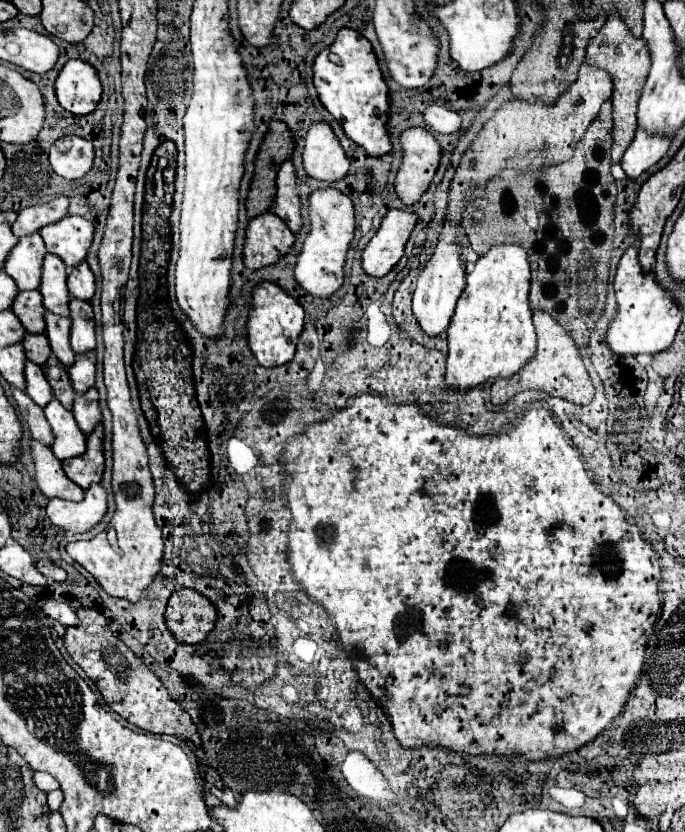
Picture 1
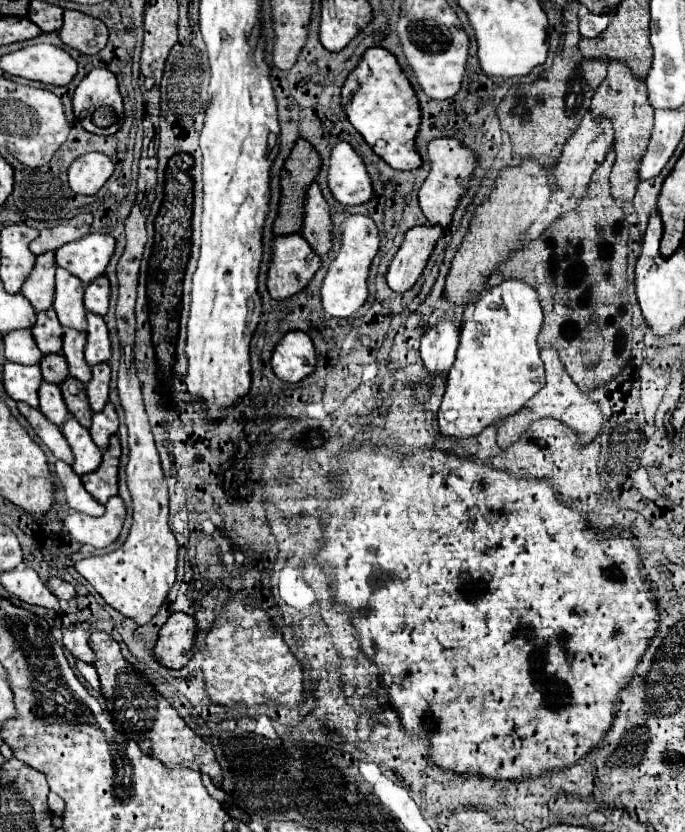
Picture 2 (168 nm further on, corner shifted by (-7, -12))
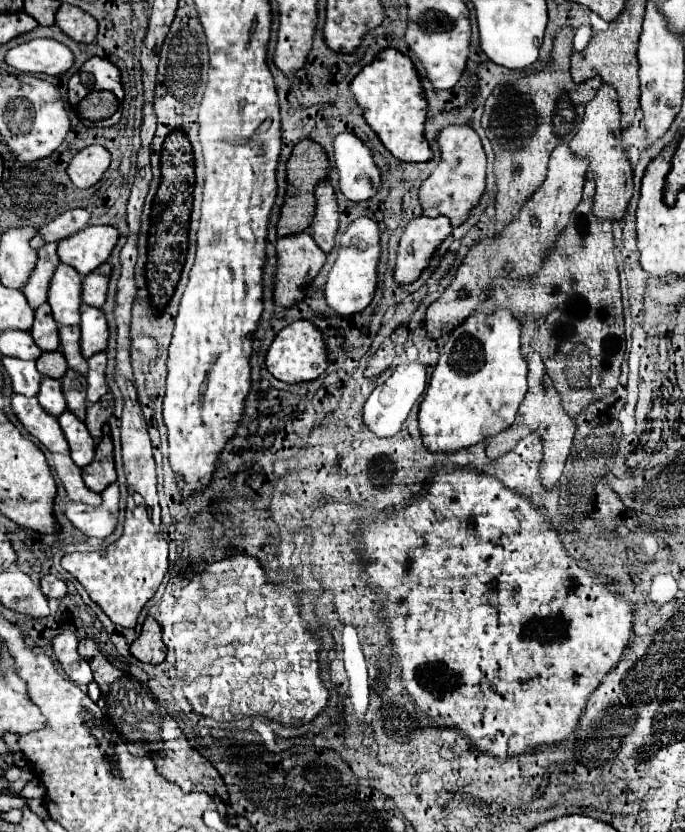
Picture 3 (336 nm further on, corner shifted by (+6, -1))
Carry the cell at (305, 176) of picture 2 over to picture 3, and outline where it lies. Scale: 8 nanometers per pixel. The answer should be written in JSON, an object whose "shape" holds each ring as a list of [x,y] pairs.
{"shape":[[[302,139],[300,143],[294,145],[294,151],[286,163],[286,195],[284,195],[284,205],[280,209],[280,219],[276,223],[278,235],[290,235],[290,233],[300,233],[306,231],[310,225],[310,217],[314,215],[314,181],[322,181],[328,173],[330,165],[326,159],[324,149],[312,141],[312,139]]]}

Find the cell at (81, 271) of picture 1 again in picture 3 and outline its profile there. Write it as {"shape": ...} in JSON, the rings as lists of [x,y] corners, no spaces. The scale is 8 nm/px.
{"shape":[[[102,263],[96,267],[92,273],[88,273],[82,281],[82,301],[92,307],[102,307],[106,301],[106,291],[108,291],[108,275],[110,275],[110,265]]]}

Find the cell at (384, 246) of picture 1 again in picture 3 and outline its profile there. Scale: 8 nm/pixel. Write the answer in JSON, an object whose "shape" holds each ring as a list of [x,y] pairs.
{"shape":[[[416,217],[412,219],[398,243],[394,281],[408,285],[418,279],[420,271],[428,265],[434,249],[450,235],[452,225],[446,217]]]}

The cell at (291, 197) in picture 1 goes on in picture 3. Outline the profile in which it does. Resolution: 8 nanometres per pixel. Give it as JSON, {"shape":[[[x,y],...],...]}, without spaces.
{"shape":[[[320,181],[316,185],[314,197],[316,209],[308,233],[324,253],[330,253],[330,249],[334,247],[334,235],[338,231],[338,205],[334,199],[332,185],[328,181]]]}

